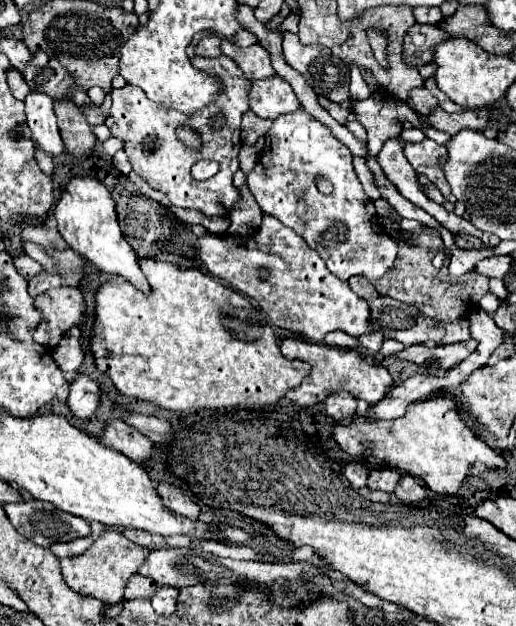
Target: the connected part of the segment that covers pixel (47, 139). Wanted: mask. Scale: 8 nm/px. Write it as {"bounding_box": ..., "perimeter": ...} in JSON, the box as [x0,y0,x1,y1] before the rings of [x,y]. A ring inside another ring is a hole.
{"bounding_box":[24,90,64,156],"perimeter":[[[30,90],[24,104],[26,104],[26,124],[36,144],[50,156],[60,156],[64,152],[64,144],[52,110],[52,98],[44,92]]]}

